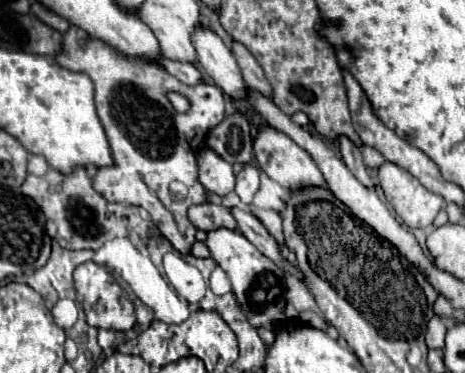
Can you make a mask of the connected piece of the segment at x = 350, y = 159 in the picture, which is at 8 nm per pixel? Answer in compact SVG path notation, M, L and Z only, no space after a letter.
M339 137L339 149L341 149L341 157L347 165L347 169L355 175L355 179L365 185L367 189L375 189L375 183L363 163L363 157L361 157L361 151L347 139L347 137Z

